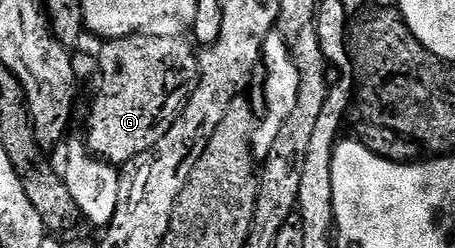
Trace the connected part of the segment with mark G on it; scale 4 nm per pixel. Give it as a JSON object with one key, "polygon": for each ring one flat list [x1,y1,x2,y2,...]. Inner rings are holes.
{"polygon":[[173,35,119,36,105,41,98,52,98,68,102,71,102,81,98,84,98,93,94,96,94,105,90,108,90,117,86,120,86,137,84,143,91,156,106,161,107,164,121,166,132,158,152,150,160,138,172,125,182,111,200,71,200,60,185,44,185,39]]}

